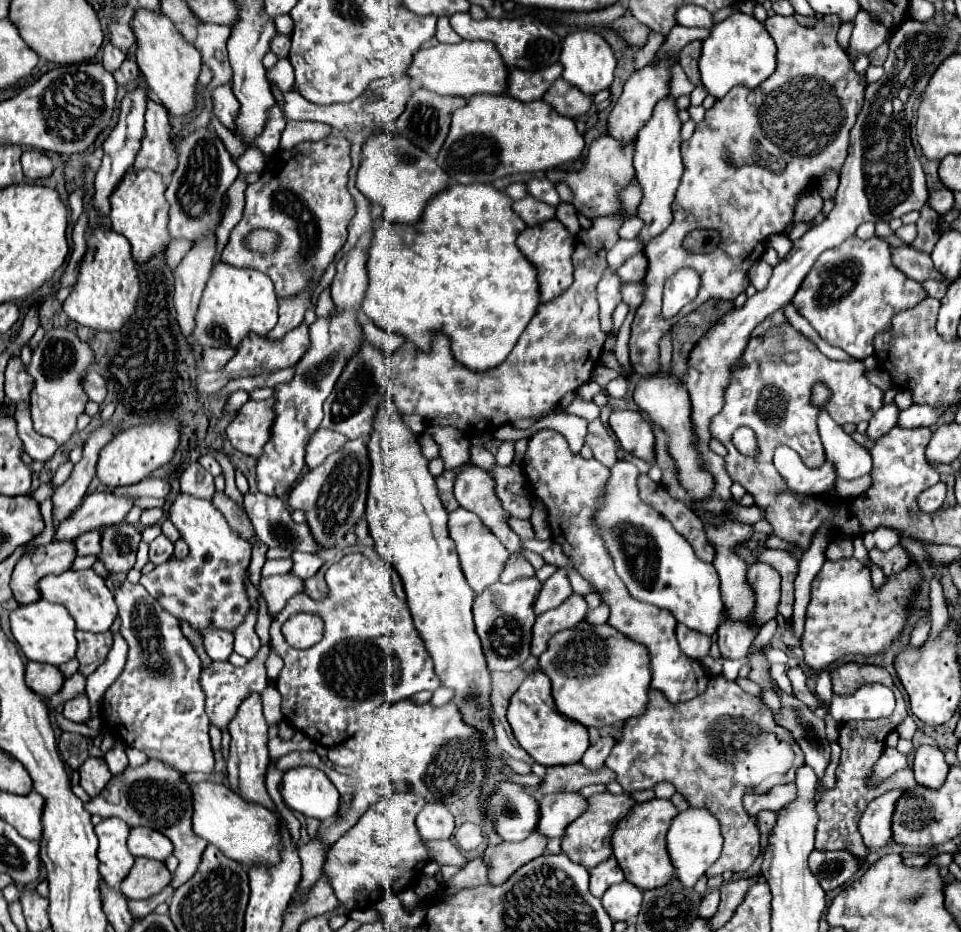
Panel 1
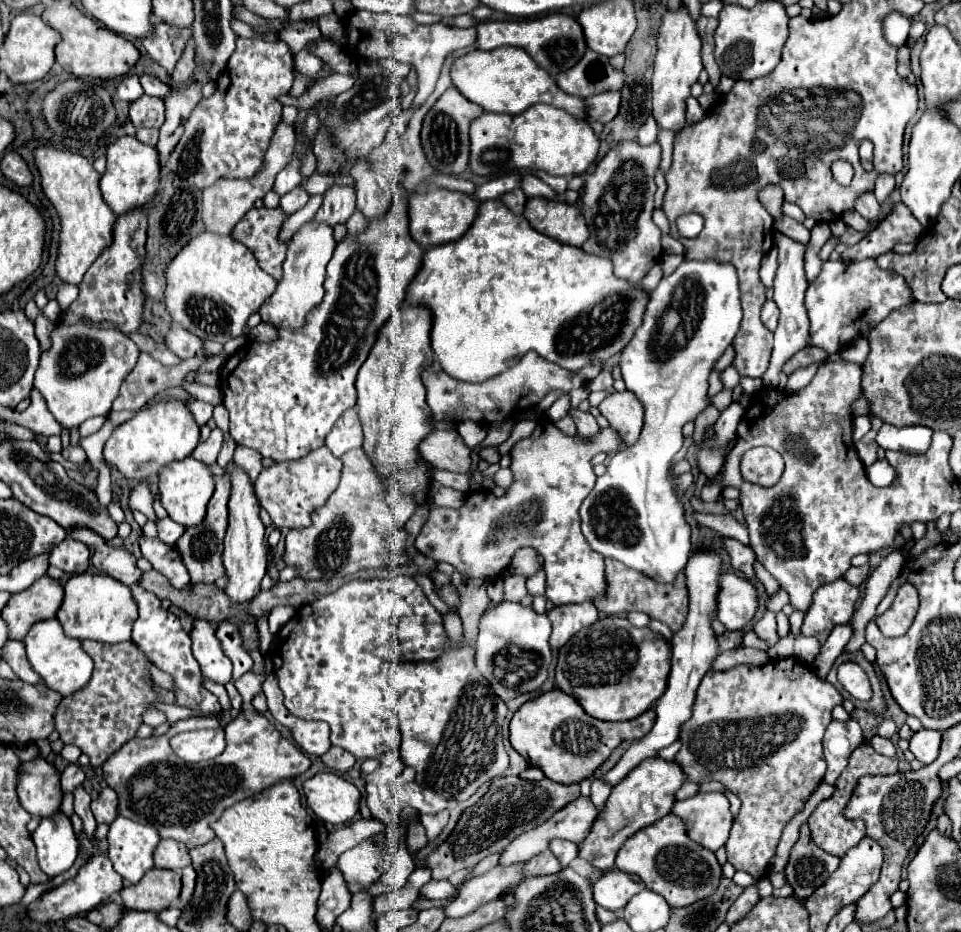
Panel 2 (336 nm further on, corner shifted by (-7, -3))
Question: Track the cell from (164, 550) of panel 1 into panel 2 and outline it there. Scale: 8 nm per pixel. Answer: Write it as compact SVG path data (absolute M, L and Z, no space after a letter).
M162 518L158 520L158 538L166 544L176 544L176 540L184 534L184 526L174 522L172 518Z

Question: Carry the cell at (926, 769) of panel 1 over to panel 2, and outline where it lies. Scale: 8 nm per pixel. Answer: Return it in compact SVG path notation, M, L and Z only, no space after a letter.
M922 728L922 730L914 732L914 736L910 738L910 752L912 752L920 762L932 764L932 760L938 758L940 738L942 738L942 734L940 734L938 730Z

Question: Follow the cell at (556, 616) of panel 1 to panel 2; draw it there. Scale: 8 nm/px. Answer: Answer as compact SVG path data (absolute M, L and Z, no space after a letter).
M580 602L580 604L562 604L554 606L546 612L546 616L552 622L552 636L550 646L558 650L564 646L578 630L594 624L598 620L598 610L592 602Z

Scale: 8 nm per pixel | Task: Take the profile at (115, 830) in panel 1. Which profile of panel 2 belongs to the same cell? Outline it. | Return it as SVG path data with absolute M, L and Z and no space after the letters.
M118 816L108 832L108 858L126 884L138 884L154 868L154 850L160 834L150 824L140 824Z

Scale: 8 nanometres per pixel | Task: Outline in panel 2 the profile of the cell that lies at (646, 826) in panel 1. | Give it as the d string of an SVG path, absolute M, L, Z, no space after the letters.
M668 814L630 836L616 856L616 868L636 874L648 890L664 896L670 908L684 908L712 896L722 880L722 866L718 864L714 852L694 844L686 836L682 820L678 820L674 814Z

